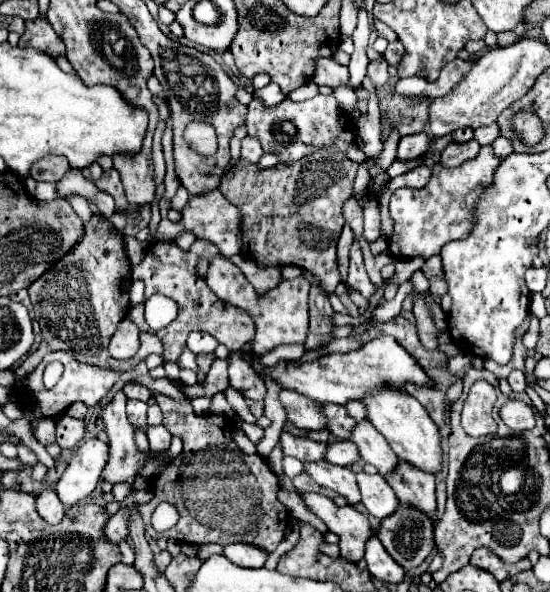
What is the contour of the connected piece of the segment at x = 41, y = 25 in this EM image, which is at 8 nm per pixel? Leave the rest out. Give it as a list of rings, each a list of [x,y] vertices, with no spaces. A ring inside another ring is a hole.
[[[35,18],[35,20],[25,22],[25,34],[21,36],[19,46],[21,48],[35,48],[39,52],[49,54],[51,58],[65,56],[65,44],[53,32],[49,22],[43,18]]]

